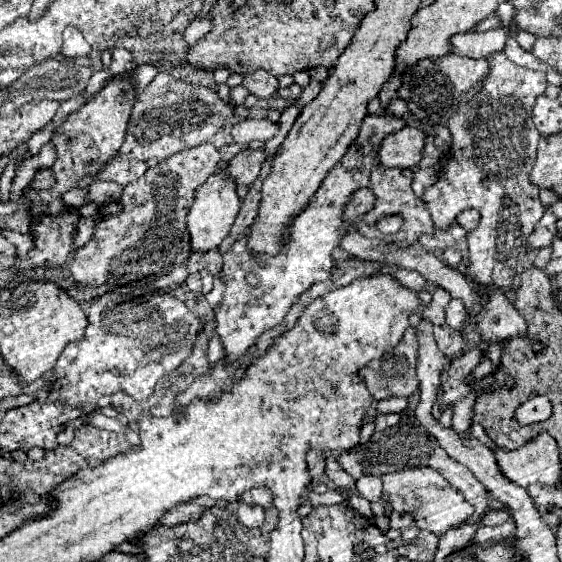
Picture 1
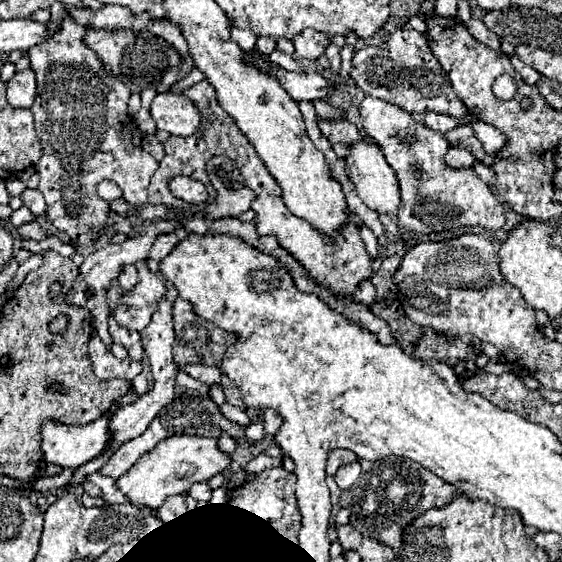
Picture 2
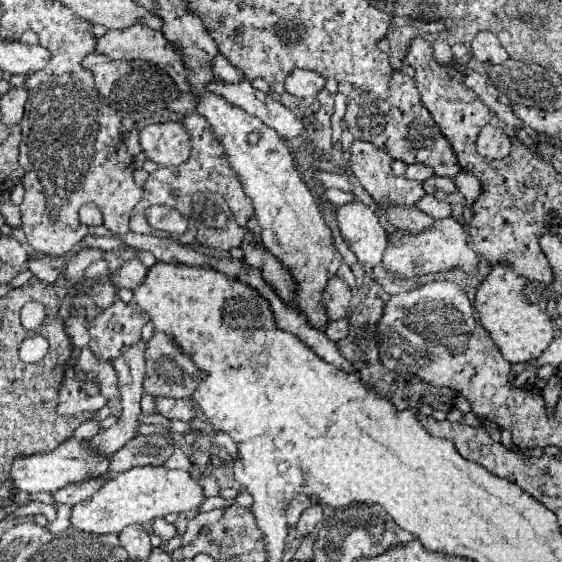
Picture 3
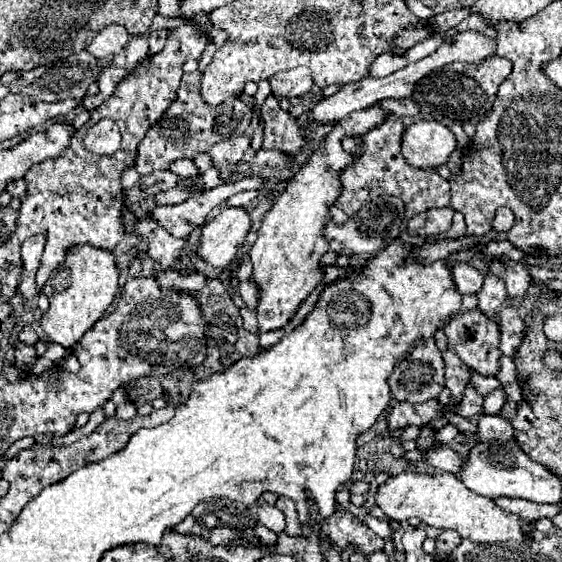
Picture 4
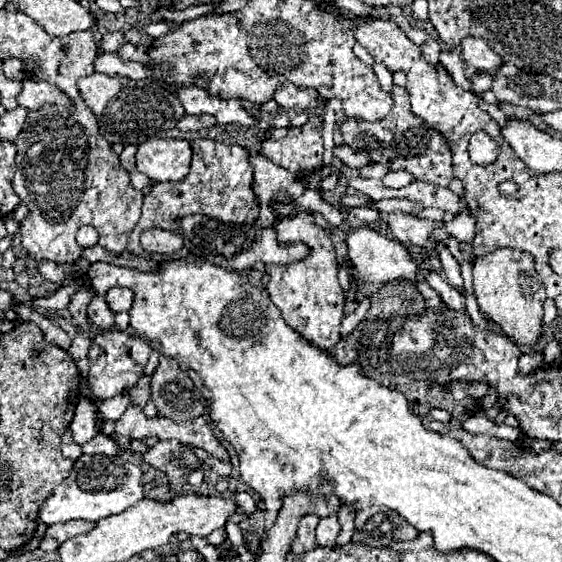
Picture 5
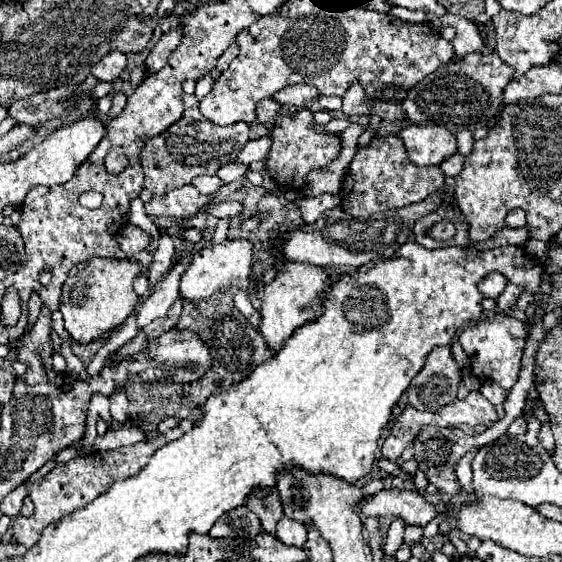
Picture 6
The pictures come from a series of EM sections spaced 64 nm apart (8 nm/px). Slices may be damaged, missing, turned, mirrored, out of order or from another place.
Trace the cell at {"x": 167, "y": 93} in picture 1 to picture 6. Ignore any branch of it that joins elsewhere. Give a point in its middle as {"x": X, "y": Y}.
{"x": 175, "y": 157}

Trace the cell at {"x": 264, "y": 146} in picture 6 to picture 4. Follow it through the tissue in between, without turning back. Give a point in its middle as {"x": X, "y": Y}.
{"x": 226, "y": 156}

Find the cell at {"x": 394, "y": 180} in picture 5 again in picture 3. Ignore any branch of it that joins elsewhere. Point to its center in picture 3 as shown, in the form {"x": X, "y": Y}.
{"x": 419, "y": 173}

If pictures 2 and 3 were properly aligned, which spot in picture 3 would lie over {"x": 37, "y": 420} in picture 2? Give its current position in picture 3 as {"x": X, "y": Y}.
{"x": 4, "y": 442}

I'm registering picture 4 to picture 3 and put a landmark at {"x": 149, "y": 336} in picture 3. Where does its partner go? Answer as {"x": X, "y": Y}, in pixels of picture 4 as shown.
{"x": 439, "y": 342}

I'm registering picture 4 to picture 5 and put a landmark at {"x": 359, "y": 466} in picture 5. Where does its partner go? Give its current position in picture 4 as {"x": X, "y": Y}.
{"x": 237, "y": 453}

